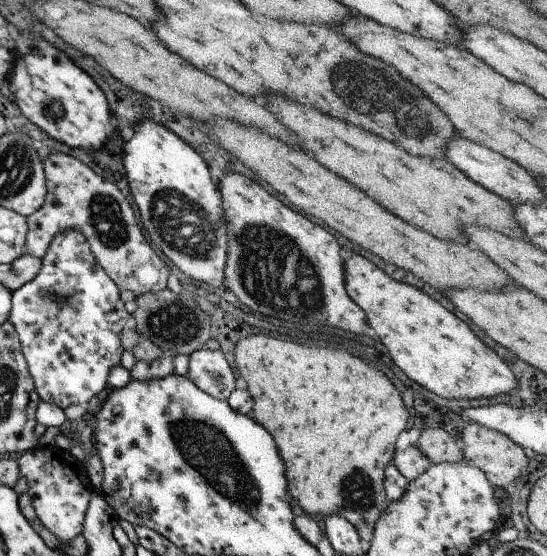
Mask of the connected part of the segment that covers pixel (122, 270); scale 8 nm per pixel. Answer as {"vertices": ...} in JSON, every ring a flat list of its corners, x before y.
{"vertices":[[53,151,42,161,46,195,43,204,26,216,28,226,25,254,41,260,56,232,79,229,87,239,91,254,118,290,130,290,134,296,166,288,167,266,141,234,129,202,115,185,95,174,77,158]]}

